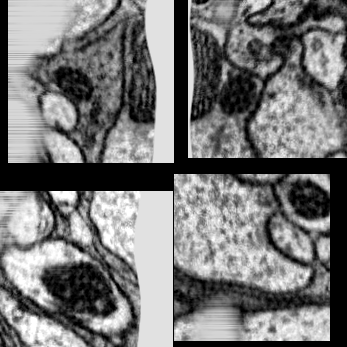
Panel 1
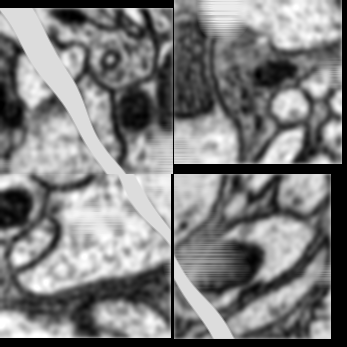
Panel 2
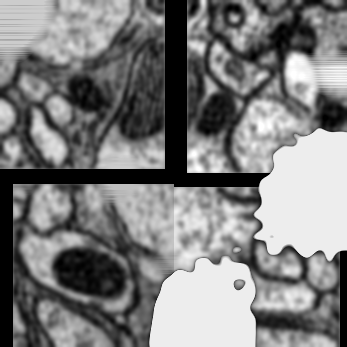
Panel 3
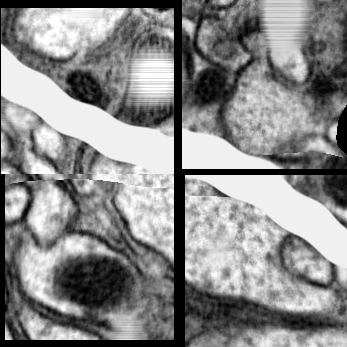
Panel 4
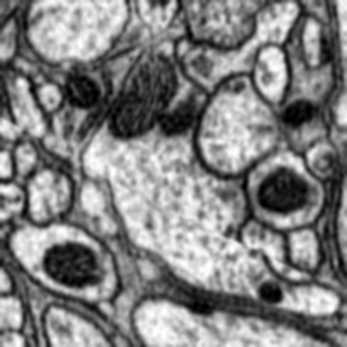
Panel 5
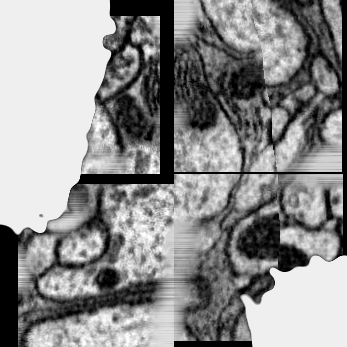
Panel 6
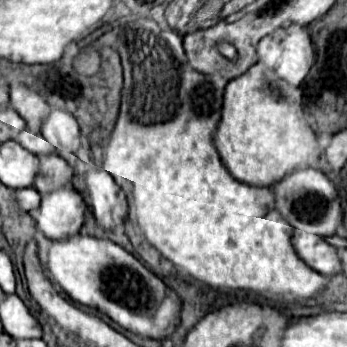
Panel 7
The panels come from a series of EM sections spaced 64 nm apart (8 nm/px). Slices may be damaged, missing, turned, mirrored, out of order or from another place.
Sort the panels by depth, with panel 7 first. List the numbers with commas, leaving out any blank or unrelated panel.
7, 2, 1, 4, 3, 6, 5

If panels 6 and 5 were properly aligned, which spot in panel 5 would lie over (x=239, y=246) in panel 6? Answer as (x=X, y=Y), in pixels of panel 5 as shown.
(x=116, y=277)

